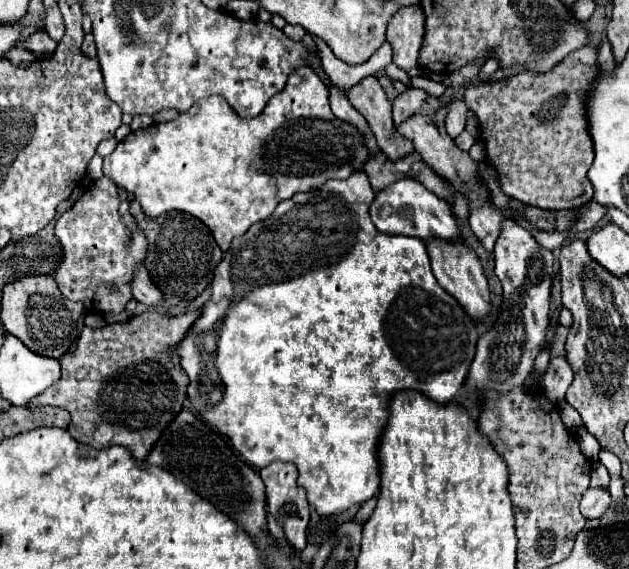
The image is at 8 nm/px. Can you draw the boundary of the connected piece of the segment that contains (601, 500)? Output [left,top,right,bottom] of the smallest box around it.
[581,489,611,519]

